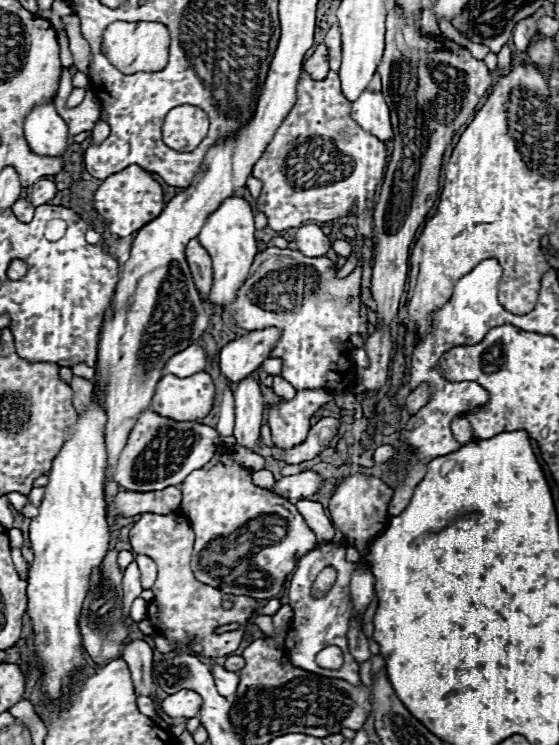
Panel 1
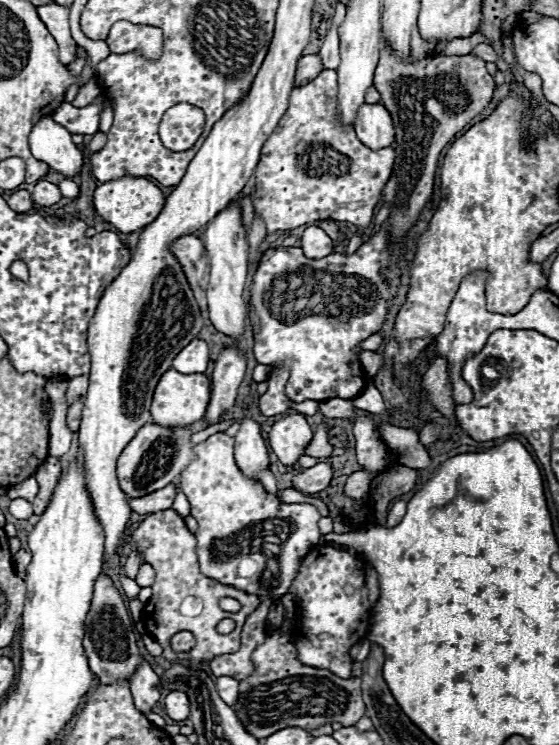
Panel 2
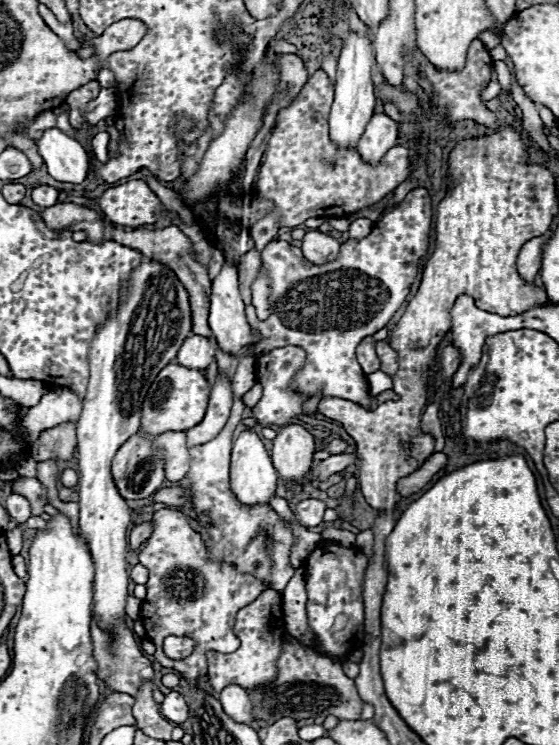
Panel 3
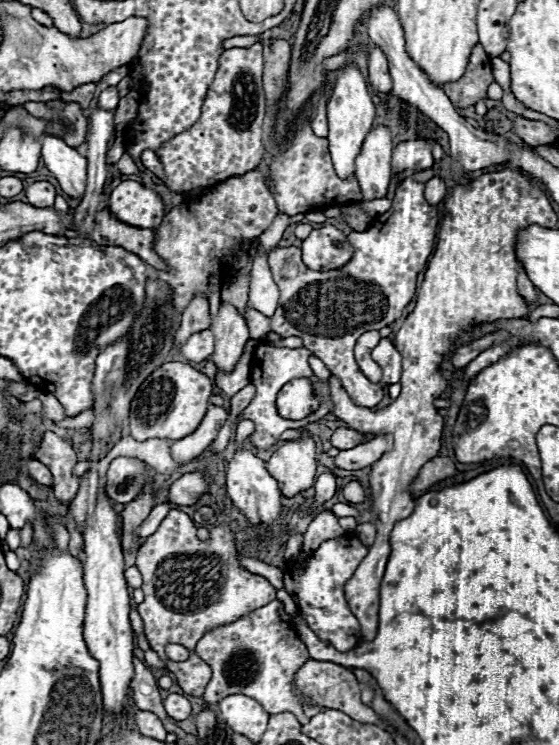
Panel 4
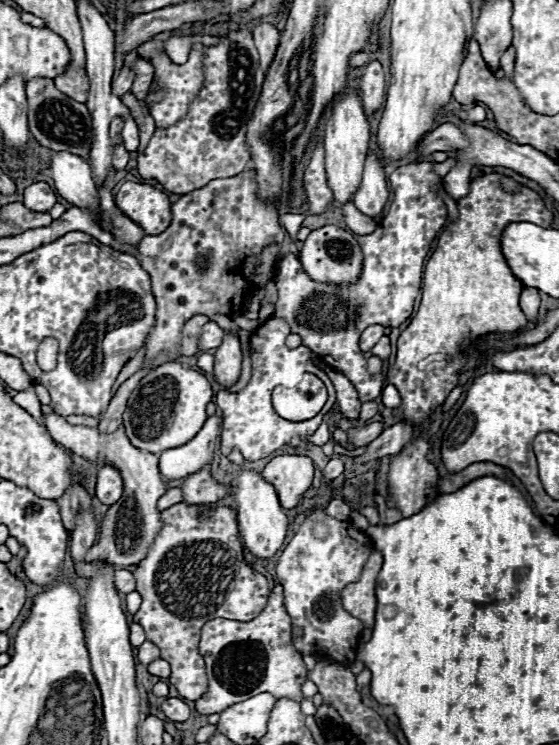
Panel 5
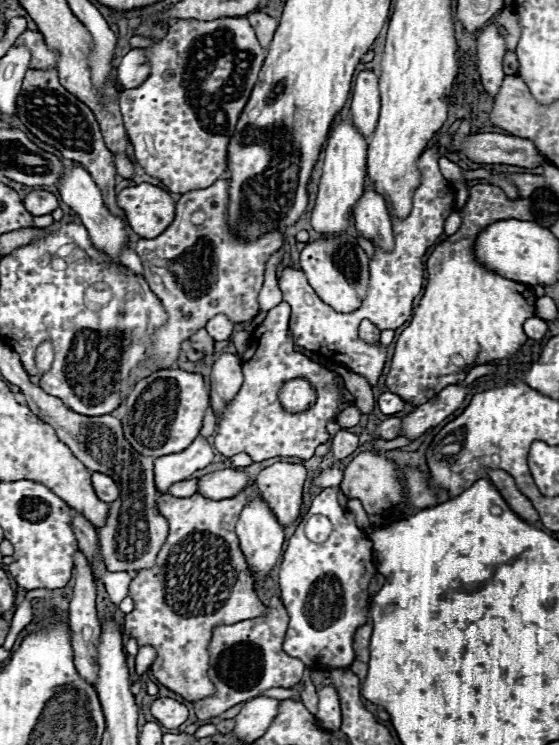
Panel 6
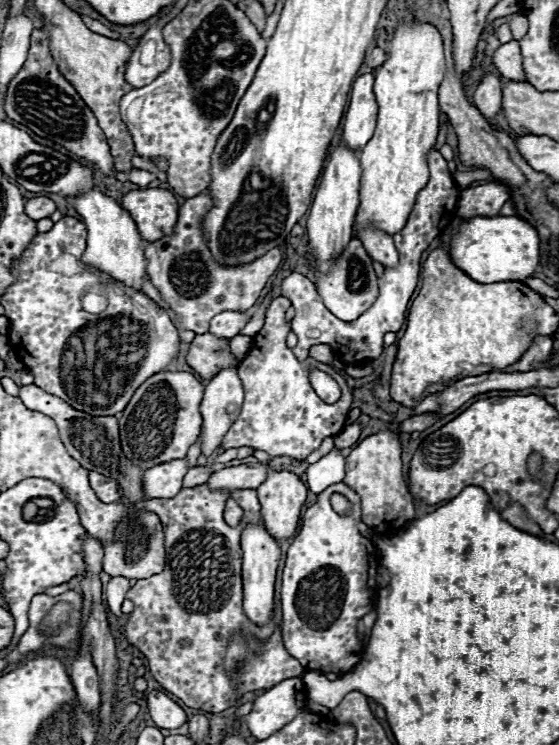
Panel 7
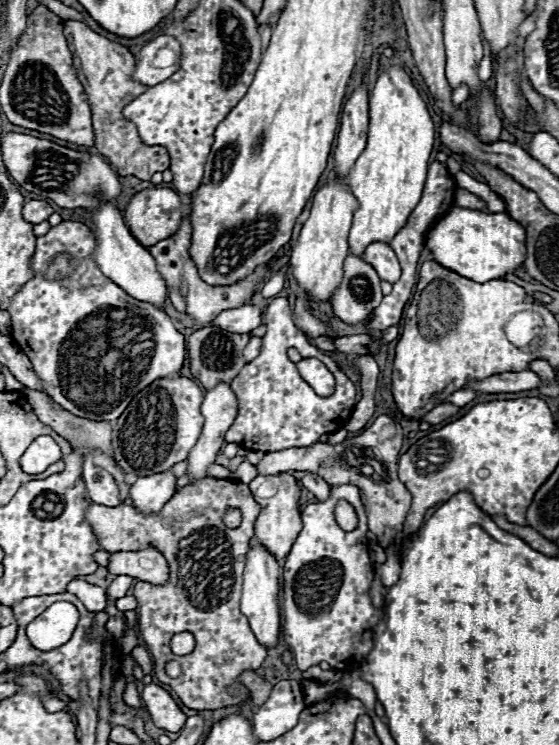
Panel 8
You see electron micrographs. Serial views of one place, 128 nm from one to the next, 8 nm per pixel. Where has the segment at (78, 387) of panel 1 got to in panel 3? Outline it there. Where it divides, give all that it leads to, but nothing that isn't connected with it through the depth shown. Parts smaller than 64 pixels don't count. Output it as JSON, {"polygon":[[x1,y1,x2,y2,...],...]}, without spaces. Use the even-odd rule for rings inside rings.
{"polygon":[[64,422,44,430,32,448,34,460,70,460,76,448,76,422]]}

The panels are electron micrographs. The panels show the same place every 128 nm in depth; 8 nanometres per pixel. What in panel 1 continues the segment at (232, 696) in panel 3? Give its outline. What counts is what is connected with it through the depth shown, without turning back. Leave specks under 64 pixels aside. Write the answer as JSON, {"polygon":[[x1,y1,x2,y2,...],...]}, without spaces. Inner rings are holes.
{"polygon":[[214,664,210,670,212,670,212,676,214,676,214,680,216,680,218,692,220,692,222,696,230,698,230,696,236,692,236,686,238,686,238,674,226,670,226,668,220,666,220,664]]}

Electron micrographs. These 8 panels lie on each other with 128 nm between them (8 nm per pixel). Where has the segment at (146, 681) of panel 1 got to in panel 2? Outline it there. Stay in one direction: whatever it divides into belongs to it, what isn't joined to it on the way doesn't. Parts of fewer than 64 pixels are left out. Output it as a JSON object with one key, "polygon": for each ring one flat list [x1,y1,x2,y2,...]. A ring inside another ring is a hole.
{"polygon":[[140,660,140,666,134,670,130,678,130,690,136,702,136,708,140,712,148,712,154,708,154,704,160,700,160,680,154,674,148,660]]}

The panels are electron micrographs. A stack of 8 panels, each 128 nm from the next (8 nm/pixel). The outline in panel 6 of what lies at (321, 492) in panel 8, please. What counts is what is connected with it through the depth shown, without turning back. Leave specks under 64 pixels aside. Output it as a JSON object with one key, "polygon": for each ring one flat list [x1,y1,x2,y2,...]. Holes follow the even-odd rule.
{"polygon":[[332,466,324,472,320,472,316,478,314,478,314,484,320,486,320,488,338,488,342,482,342,470]]}

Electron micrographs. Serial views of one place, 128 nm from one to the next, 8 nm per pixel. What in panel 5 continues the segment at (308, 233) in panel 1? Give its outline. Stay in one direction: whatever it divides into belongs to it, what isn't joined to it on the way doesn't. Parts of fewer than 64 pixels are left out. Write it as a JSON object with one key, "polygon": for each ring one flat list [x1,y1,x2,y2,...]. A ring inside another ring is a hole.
{"polygon":[[322,226,312,230,310,236,304,240,304,248,300,250,300,262,306,274,316,282,328,282,328,284,354,282,358,280,362,270,362,250,350,232,338,226]]}

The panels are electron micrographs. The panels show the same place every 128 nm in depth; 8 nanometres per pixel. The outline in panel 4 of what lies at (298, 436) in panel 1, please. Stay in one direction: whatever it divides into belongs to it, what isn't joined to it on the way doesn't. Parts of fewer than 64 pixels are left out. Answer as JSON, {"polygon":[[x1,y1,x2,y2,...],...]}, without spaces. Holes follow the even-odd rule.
{"polygon":[[312,436,286,440,266,462,286,498,310,488,316,478,316,442]]}

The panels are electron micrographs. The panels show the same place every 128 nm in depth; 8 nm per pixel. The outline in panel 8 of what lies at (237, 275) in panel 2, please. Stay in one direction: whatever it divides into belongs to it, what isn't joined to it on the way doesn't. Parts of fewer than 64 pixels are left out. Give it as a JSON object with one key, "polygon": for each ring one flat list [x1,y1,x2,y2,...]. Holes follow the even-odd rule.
{"polygon":[[220,382,214,388,210,388,204,394,204,402,200,406,200,412,204,416,204,428,202,434,192,448,188,456,188,474,192,476,190,482,196,482,200,478,206,478,206,468,214,464,214,458,218,456,222,444,224,444,224,434,228,426,236,420,238,414,238,398,234,390,230,388,228,382]]}

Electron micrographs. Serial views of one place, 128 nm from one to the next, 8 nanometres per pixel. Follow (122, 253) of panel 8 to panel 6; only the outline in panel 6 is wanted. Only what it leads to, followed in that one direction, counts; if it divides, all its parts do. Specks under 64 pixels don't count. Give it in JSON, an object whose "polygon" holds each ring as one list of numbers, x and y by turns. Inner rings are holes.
{"polygon":[[66,166,66,172,62,174,60,182,58,182,58,190,60,190,60,198,64,204,68,204,74,214,80,218,80,222,86,226,94,246,102,252,108,254,108,258,112,262,118,262,118,252,122,250,122,246,128,246,128,234,126,234,126,224,124,220,120,220,118,216,112,216,110,210,104,206,102,194,96,188,94,180,90,178,88,170,84,166]]}

